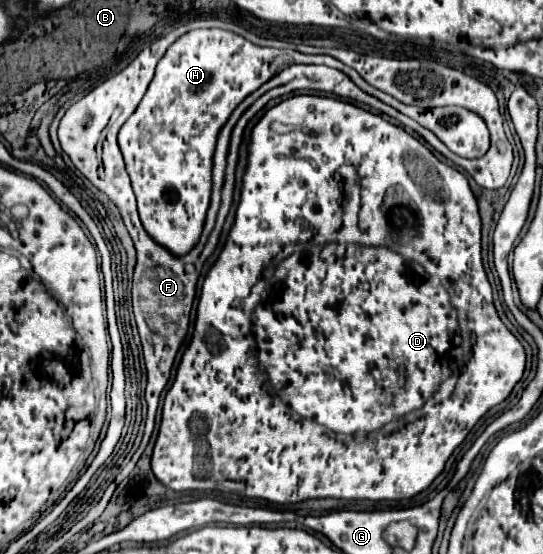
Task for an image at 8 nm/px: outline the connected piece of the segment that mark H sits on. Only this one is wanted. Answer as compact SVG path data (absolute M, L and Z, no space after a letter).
M232 28L228 30L197 29L180 36L166 50L160 64L156 66L156 76L148 86L144 100L138 104L136 112L124 122L118 132L118 144L126 162L126 172L132 180L144 230L156 244L164 246L174 256L186 256L200 240L206 212L210 206L212 156L216 150L218 132L228 122L234 108L248 94L258 90L264 82L268 82L292 64L292 52L274 50L274 38L270 38L270 46L267 46L272 48L262 48L262 44L256 44L256 38L248 42L246 38L238 36L240 32Z

